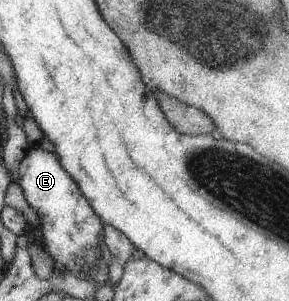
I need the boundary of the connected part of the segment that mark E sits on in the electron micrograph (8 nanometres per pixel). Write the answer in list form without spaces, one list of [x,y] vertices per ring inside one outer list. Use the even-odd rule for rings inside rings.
[[[36,144],[30,146],[17,168],[19,186],[26,202],[38,215],[43,250],[53,260],[54,272],[70,273],[75,277],[90,277],[90,268],[97,268],[100,240],[103,240],[103,222],[92,210],[80,192],[75,180],[60,166],[58,157]]]

